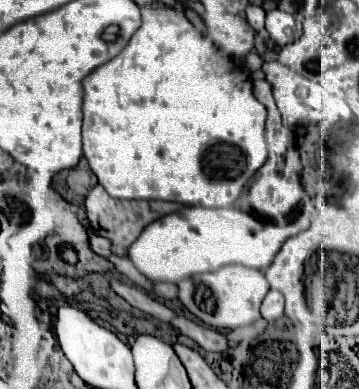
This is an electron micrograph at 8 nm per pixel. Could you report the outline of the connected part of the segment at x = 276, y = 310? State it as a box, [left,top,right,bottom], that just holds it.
[260,289,284,321]

